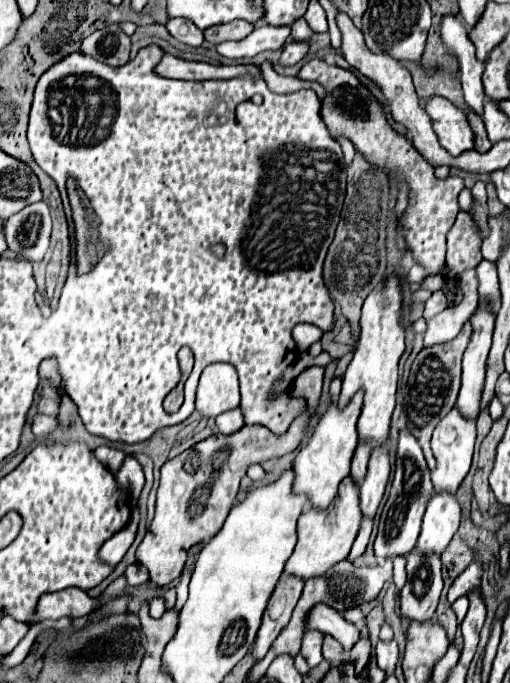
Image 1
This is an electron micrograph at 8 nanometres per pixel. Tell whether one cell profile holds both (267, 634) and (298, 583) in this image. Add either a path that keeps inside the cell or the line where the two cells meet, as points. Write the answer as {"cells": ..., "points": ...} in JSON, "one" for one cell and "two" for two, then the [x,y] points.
{"cells":"one","points":[[283,618]]}

